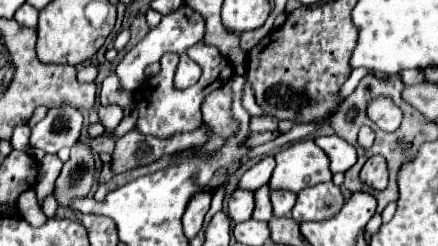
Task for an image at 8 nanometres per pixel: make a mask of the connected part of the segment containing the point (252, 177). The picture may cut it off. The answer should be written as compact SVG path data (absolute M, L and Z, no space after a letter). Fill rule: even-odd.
M265 156L263 160L259 160L255 166L251 166L239 180L239 188L243 190L251 190L255 192L257 188L269 184L269 178L275 170L275 158L273 156Z

